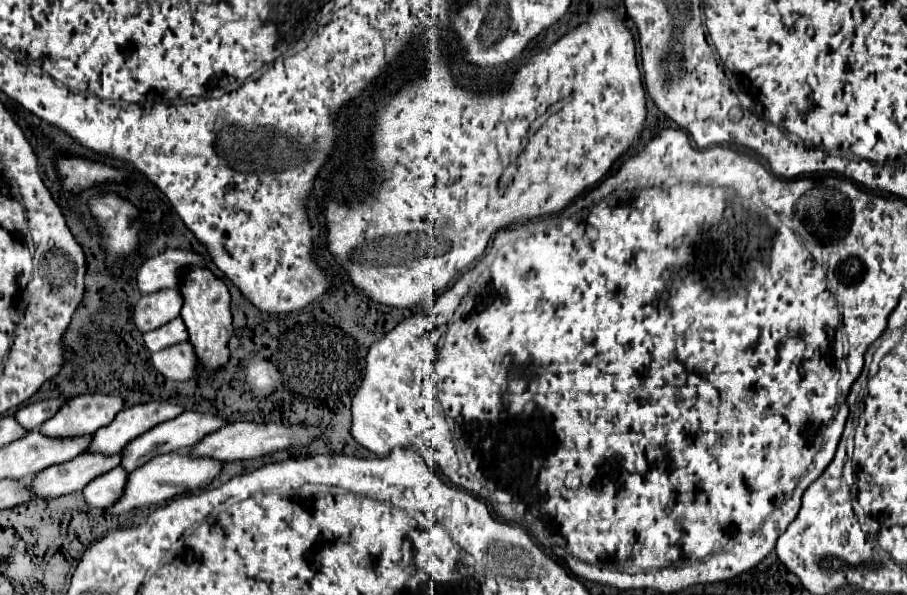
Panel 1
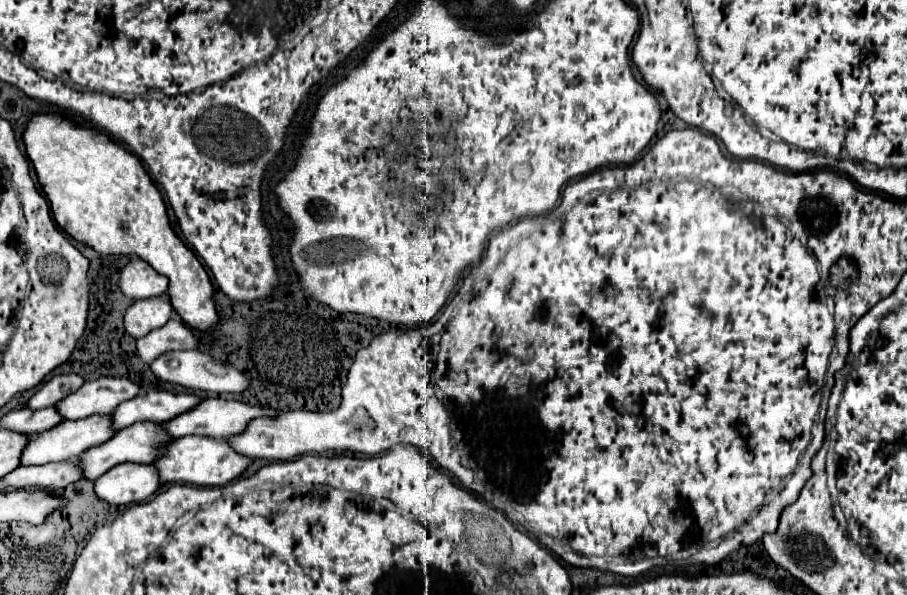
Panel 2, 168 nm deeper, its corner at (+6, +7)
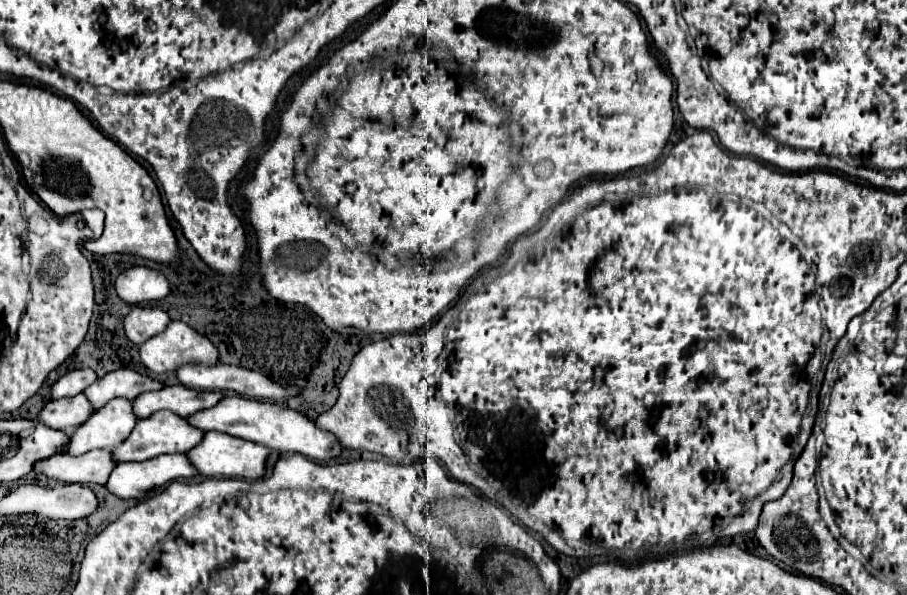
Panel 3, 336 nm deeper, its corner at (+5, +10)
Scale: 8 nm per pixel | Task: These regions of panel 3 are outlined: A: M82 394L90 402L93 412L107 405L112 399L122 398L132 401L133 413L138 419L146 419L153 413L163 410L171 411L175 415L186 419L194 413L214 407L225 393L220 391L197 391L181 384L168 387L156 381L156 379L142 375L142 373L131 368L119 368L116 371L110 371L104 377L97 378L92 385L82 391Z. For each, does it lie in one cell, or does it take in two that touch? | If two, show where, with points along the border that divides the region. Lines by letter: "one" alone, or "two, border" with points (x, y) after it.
A: two, border (164, 386), (156, 390), (141, 392), (132, 401)

